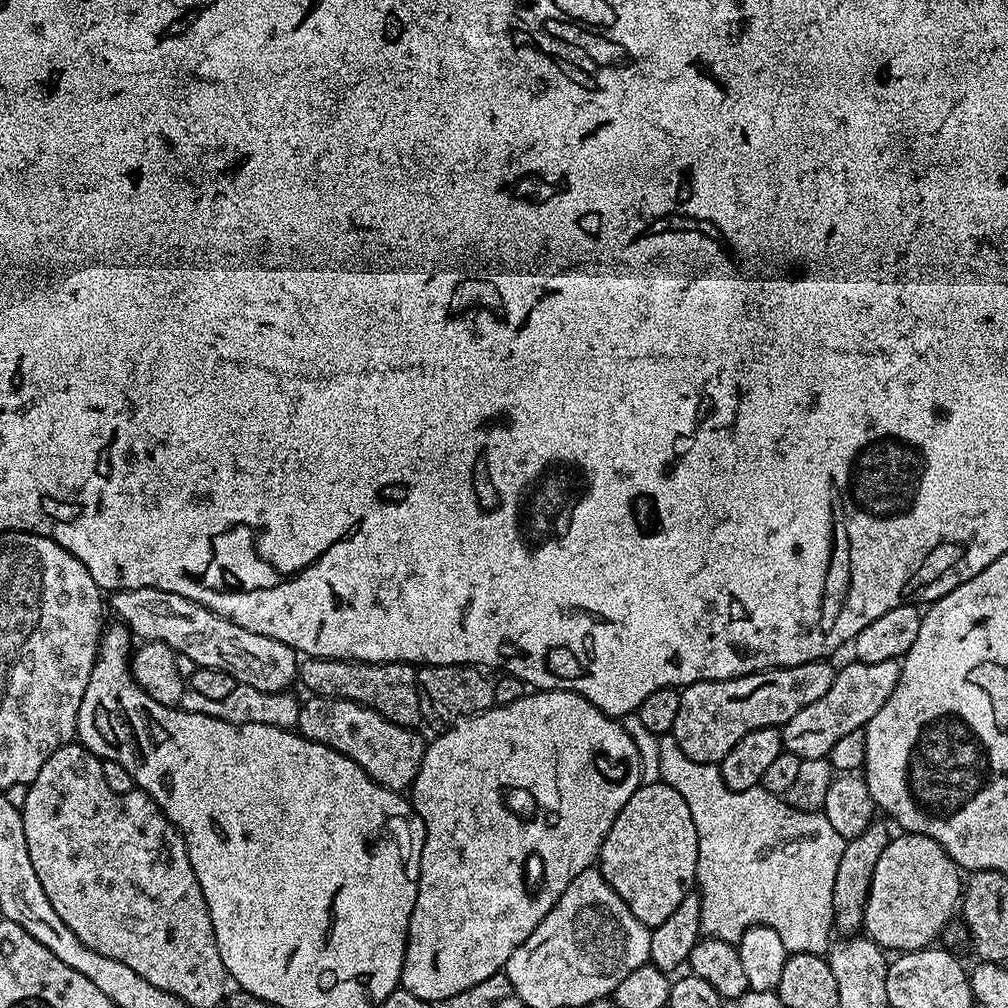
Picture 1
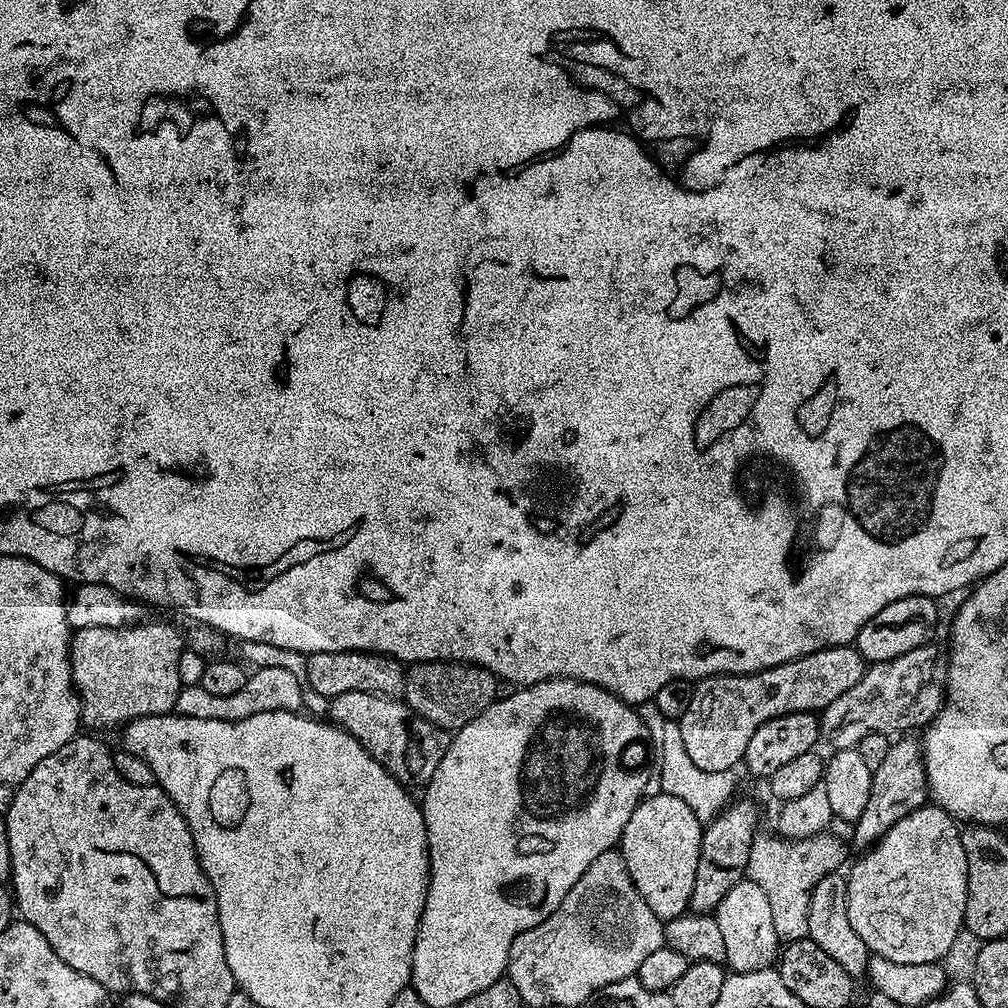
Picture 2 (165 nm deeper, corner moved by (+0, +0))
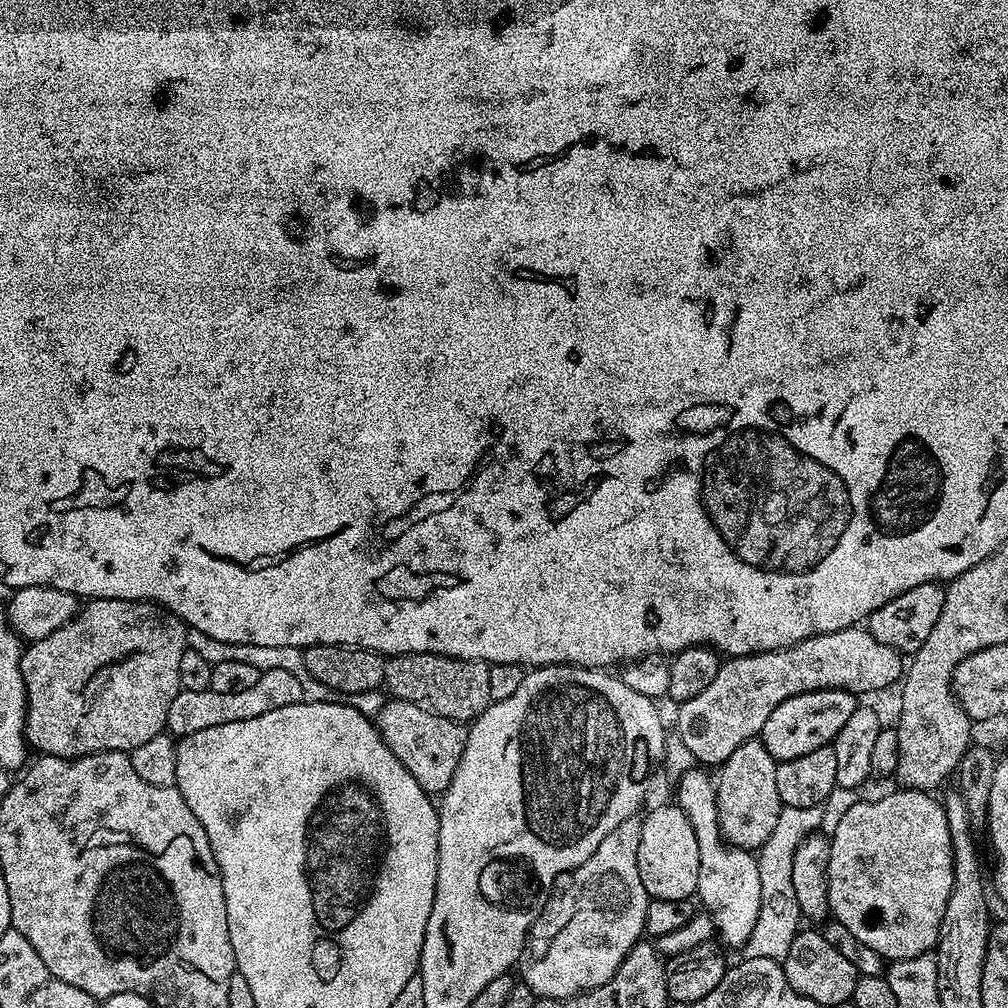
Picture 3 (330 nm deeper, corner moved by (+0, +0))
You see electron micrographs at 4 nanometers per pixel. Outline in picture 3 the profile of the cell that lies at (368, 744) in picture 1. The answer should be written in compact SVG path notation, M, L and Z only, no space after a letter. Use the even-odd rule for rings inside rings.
M389 699L383 706L380 713L374 717L374 723L377 730L380 731L380 737L386 742L386 746L390 746L390 750L394 750L394 758L398 758L402 762L402 766L406 766L406 770L410 770L410 774L414 774L414 778L418 782L418 786L422 786L425 792L429 794L442 794L450 786L450 778L454 778L454 770L458 766L458 758L462 758L462 750L466 746L466 738L468 737L468 728L459 720L451 720L450 718L442 718L430 714L426 710L422 710L422 706L414 706L410 702L402 702L401 700Z

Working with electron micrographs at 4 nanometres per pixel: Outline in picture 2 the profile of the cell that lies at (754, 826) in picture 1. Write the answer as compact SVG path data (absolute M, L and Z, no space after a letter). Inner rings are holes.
M665 723L660 732L662 746L658 750L658 780L659 791L670 794L674 798L682 798L694 810L701 822L711 822L728 807L730 801L737 795L735 771L711 772L694 766L690 754L686 754L686 746L682 746L682 730L679 723Z

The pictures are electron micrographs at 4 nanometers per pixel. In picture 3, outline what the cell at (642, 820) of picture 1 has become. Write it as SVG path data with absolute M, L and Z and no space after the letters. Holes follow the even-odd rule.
M669 802L661 808L656 808L647 817L641 819L642 834L638 838L638 874L642 874L642 886L646 890L649 898L654 900L686 900L696 896L696 887L698 886L698 838L694 838L694 826L690 826L690 818L675 803Z

